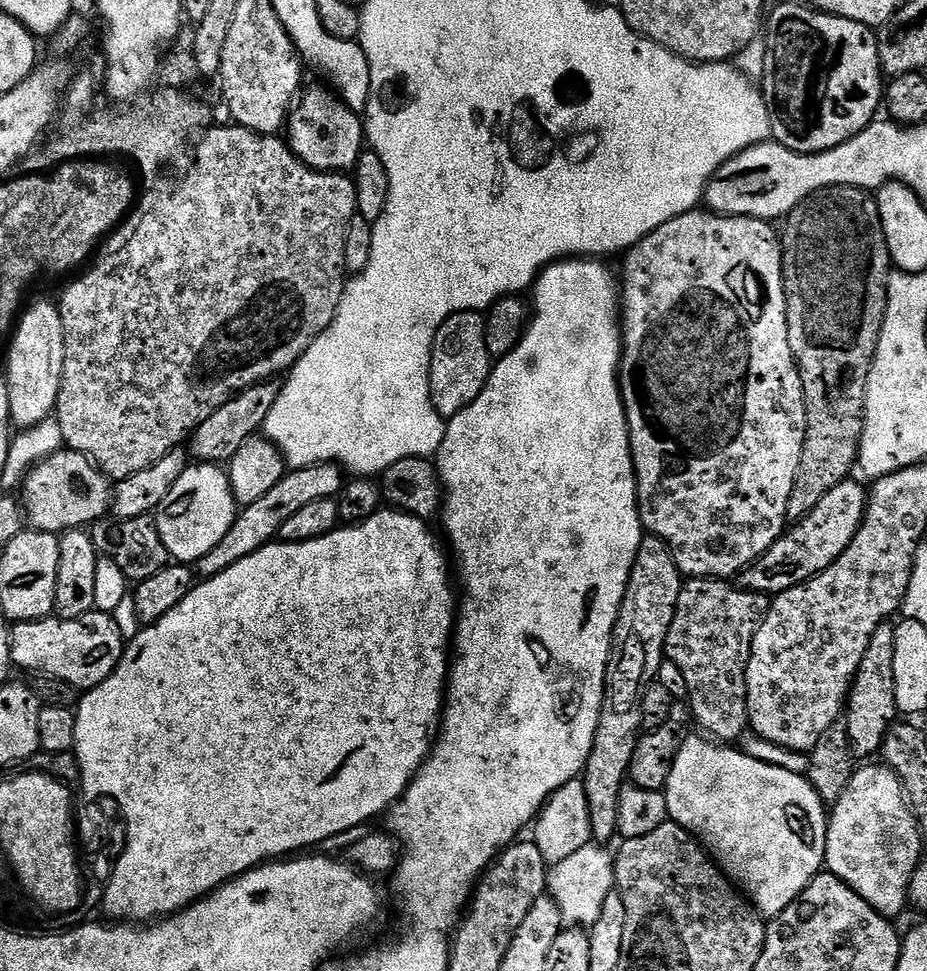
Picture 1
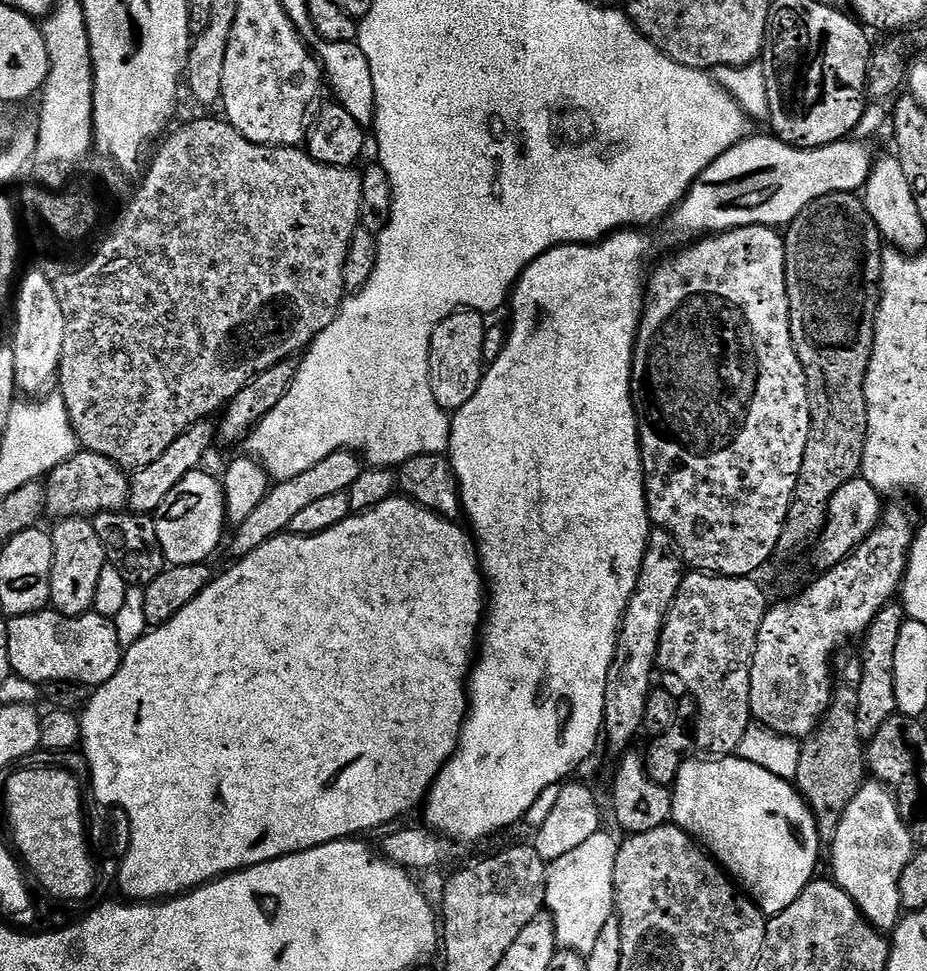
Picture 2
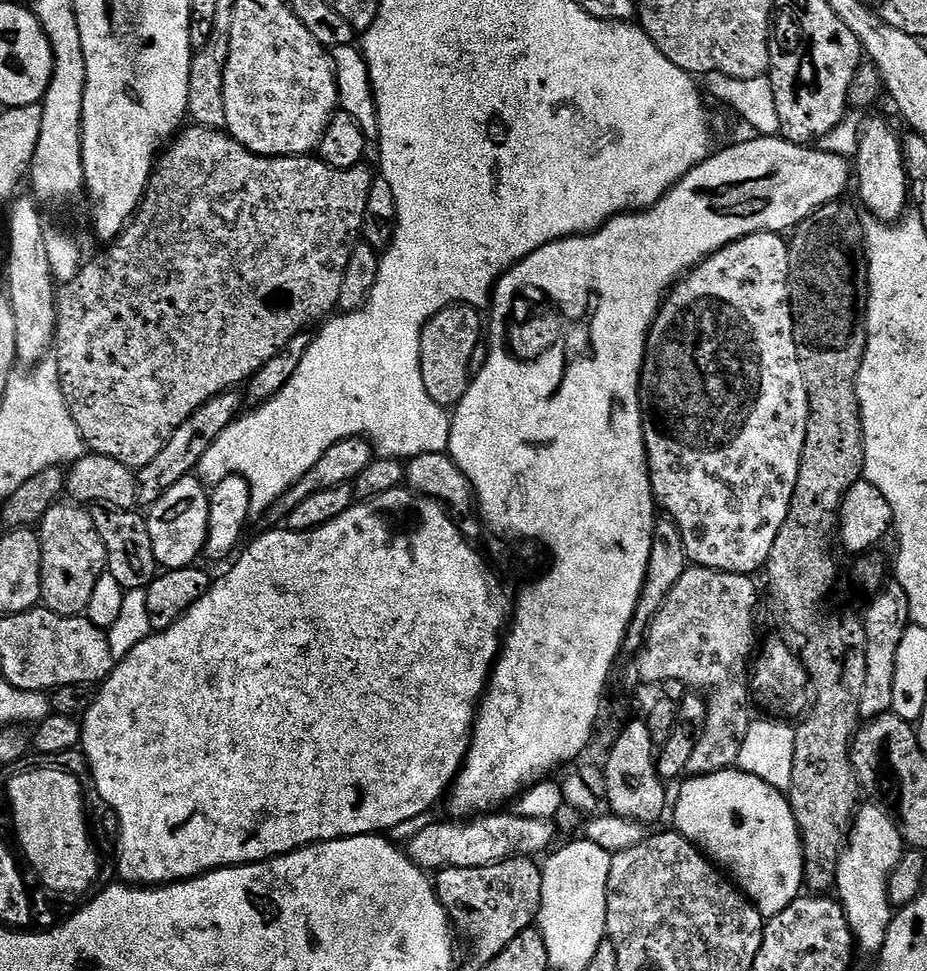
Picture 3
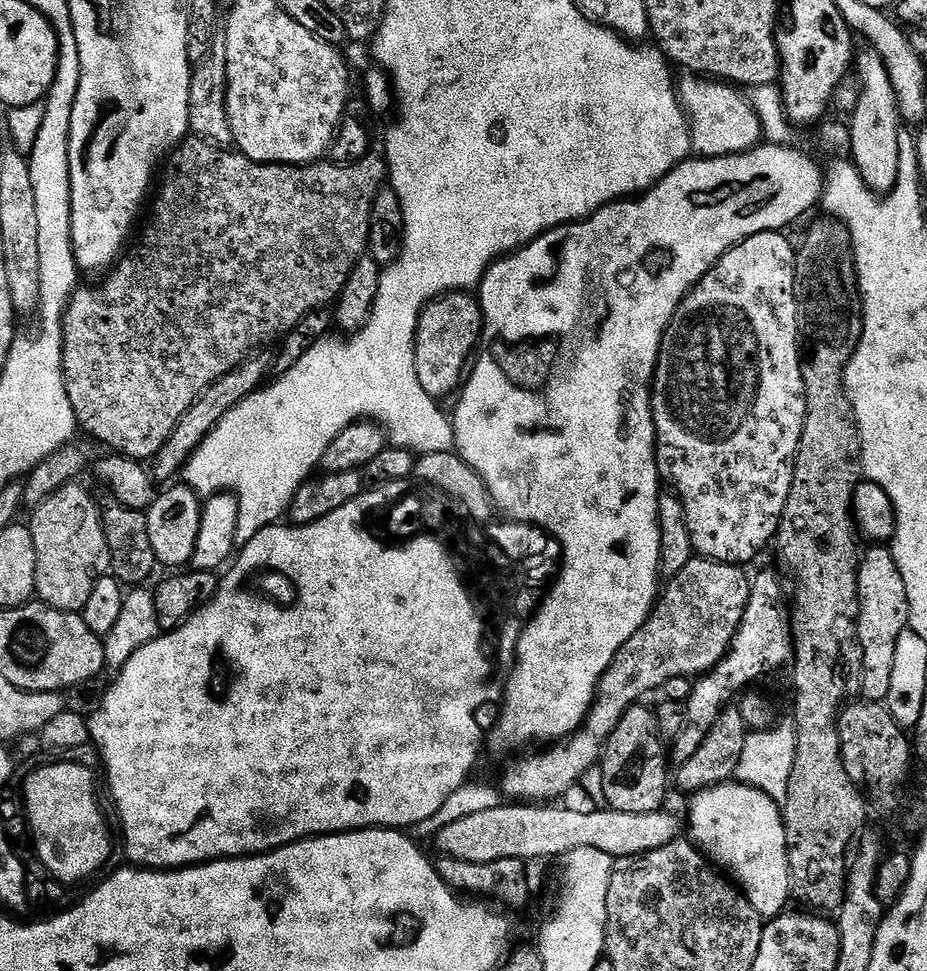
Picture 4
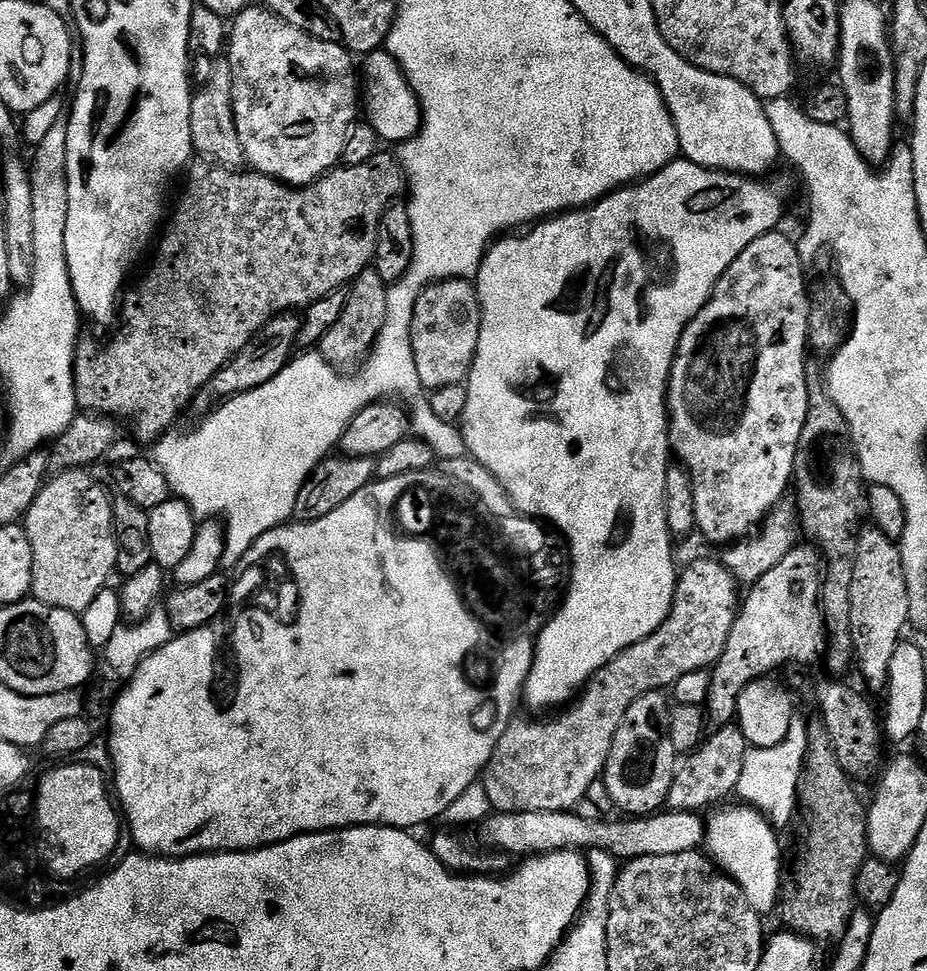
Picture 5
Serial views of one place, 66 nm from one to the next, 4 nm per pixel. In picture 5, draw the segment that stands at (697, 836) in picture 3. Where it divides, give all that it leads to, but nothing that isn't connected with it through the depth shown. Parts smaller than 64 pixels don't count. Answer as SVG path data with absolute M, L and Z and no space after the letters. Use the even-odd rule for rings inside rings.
M728 806L717 807L711 813L713 816L707 817L703 847L716 867L740 887L742 894L746 894L746 902L750 902L750 906L756 912L761 914L772 912L776 908L776 899L780 896L780 840L776 837L779 836L777 829L772 827L763 813L757 812L753 807L724 807Z

